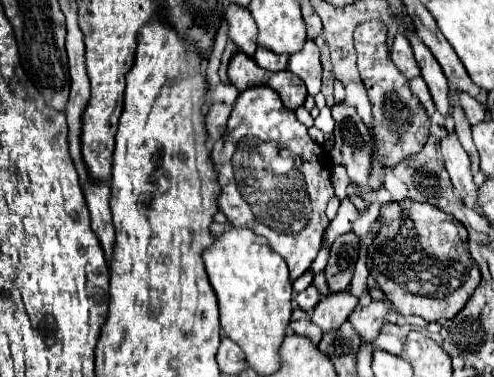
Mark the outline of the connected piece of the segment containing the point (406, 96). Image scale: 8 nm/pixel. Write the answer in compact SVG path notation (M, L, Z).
M365 21L355 29L357 67L373 105L373 121L377 137L377 145L373 149L383 157L383 165L391 167L403 161L407 155L419 153L423 149L429 137L431 121L425 109L421 107L419 99L413 97L413 93L409 91L407 79L391 63L385 39L387 39L387 27L381 21Z

